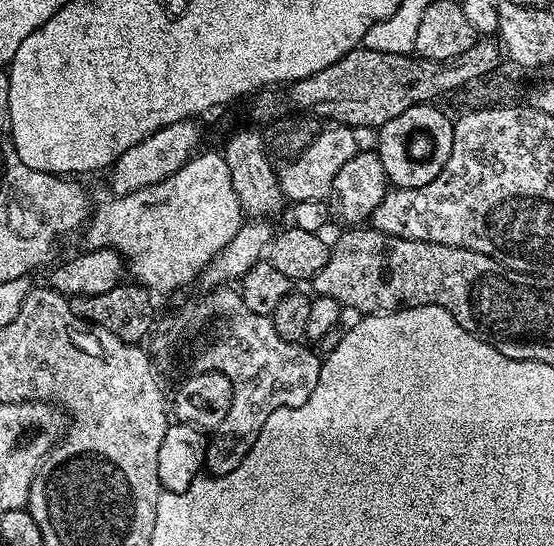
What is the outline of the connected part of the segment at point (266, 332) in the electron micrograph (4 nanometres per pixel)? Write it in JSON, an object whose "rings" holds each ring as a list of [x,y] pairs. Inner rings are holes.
{"rings":[[[270,316],[255,319],[251,345],[245,341],[241,343],[243,337],[235,335],[233,339],[239,341],[241,353],[231,355],[231,351],[223,351],[225,357],[221,355],[221,363],[211,363],[211,369],[225,375],[233,388],[227,419],[223,419],[223,423],[212,430],[205,452],[204,472],[214,477],[222,477],[224,473],[235,471],[235,467],[243,463],[259,431],[263,431],[263,423],[267,423],[267,415],[271,415],[271,411],[294,409],[307,403],[321,374],[322,358],[308,344],[281,339],[275,333]]]}

